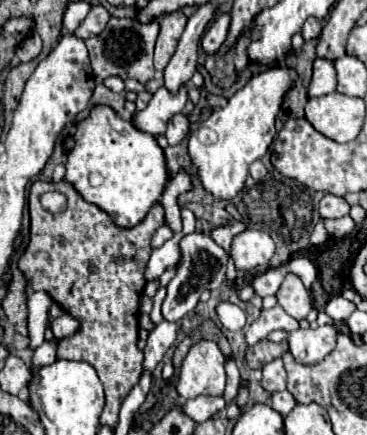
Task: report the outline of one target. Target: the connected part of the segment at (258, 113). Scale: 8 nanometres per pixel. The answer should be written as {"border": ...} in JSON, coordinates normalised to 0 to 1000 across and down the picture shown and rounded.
{"border":[[[736,154],[692,172],[665,205],[643,209],[621,241],[583,251],[567,274],[556,274],[540,297],[518,306],[512,356],[534,384],[534,407],[556,439],[594,462],[638,457],[676,407],[681,375],[714,366],[752,310],[752,264],[768,251],[768,232],[790,195],[807,186],[807,168],[774,154]]]}

